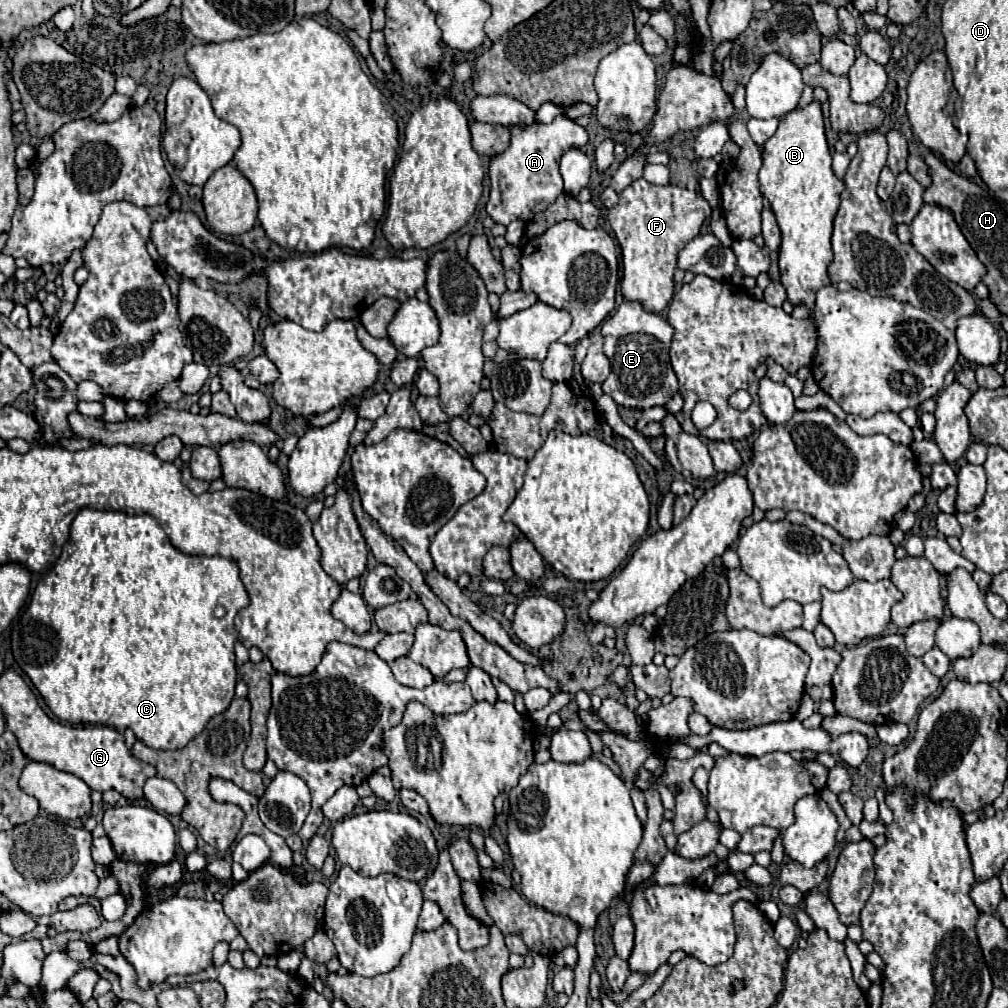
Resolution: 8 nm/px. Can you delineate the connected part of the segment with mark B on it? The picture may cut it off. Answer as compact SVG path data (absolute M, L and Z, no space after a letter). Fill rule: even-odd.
M811 101L803 109L783 115L775 135L761 145L761 157L761 193L771 203L771 211L777 217L783 237L779 249L781 283L793 305L807 305L811 309L815 293L831 283L827 277L827 265L833 259L831 231L841 201L839 195L845 189L845 183L837 179L831 169L821 103Z

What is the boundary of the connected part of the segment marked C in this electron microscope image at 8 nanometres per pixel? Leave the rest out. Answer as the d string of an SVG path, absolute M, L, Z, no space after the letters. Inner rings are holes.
M83 509L75 517L71 525L71 537L63 545L63 553L57 559L55 567L39 579L31 603L21 613L21 617L15 623L15 631L11 631L11 651L15 657L15 663L27 673L31 683L37 687L41 697L45 699L51 713L63 721L69 723L95 723L95 725L107 725L117 731L133 729L137 739L145 741L153 749L183 749L213 715L223 713L233 697L235 697L235 683L237 683L237 669L235 669L235 653L233 645L237 641L237 633L233 627L233 617L249 605L247 591L239 579L239 567L235 561L225 557L191 557L179 553L171 541L167 539L161 525L151 515L127 515L121 511L99 511L99 509ZM221 605L225 607L225 615L217 619L213 615L213 609Z

